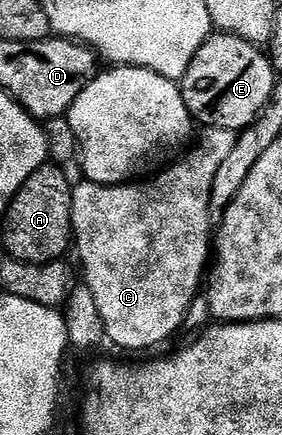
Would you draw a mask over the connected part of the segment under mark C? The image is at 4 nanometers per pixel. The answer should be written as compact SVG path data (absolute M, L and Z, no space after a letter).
M217 126L203 133L200 143L181 162L173 161L152 176L157 178L123 186L99 186L84 180L72 186L72 232L74 250L80 253L80 266L84 269L82 282L94 294L105 339L124 350L148 350L166 341L185 323L189 307L198 298L196 289L201 289L205 281L210 266L210 192L214 176L226 156L230 156L238 134Z

